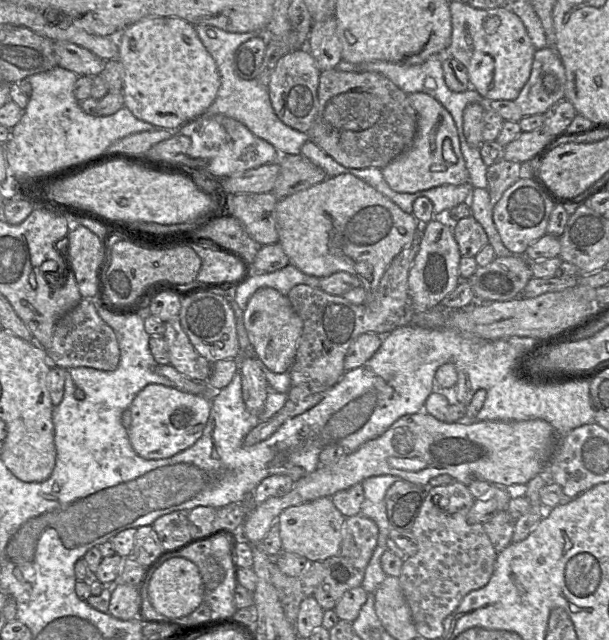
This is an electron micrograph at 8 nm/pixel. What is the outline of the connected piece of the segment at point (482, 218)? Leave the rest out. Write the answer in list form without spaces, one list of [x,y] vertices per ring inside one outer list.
[[[474,188],[469,199],[469,206],[471,208],[471,215],[485,230],[488,242],[494,249],[495,257],[519,255],[508,250],[501,240],[493,221],[494,200],[488,189]]]

